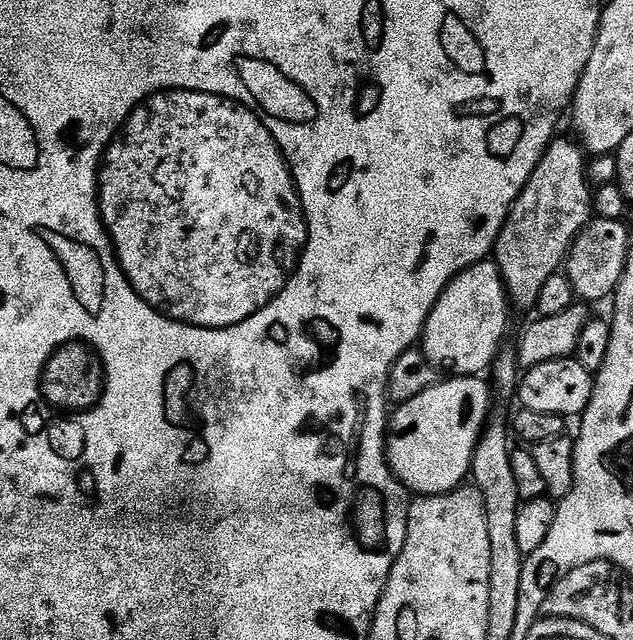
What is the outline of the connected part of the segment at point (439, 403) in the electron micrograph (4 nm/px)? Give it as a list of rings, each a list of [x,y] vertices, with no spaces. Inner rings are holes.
[[[459,375],[446,380],[446,383],[444,380],[431,385],[431,389],[423,389],[423,393],[419,393],[419,397],[411,397],[411,401],[396,404],[387,419],[385,456],[389,459],[389,468],[393,470],[406,492],[417,497],[445,495],[448,491],[456,491],[470,478],[473,454],[491,414],[491,387],[486,380],[484,383],[484,378]]]

